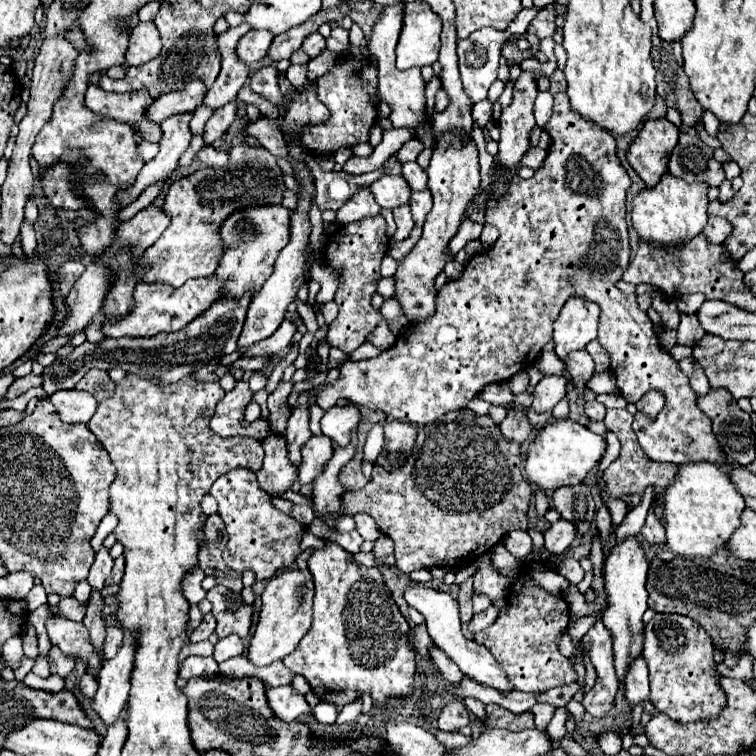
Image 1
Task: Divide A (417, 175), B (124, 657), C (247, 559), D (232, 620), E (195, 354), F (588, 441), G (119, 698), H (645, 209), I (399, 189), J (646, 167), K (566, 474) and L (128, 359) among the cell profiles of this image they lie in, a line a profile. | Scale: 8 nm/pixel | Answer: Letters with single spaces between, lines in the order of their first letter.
A
B G
C
D
E L
F K
H
I
J

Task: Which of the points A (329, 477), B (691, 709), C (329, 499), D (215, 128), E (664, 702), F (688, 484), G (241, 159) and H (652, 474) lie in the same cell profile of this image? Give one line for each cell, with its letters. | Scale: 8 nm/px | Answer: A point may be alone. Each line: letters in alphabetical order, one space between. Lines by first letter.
A C
B E
D
F
G
H

